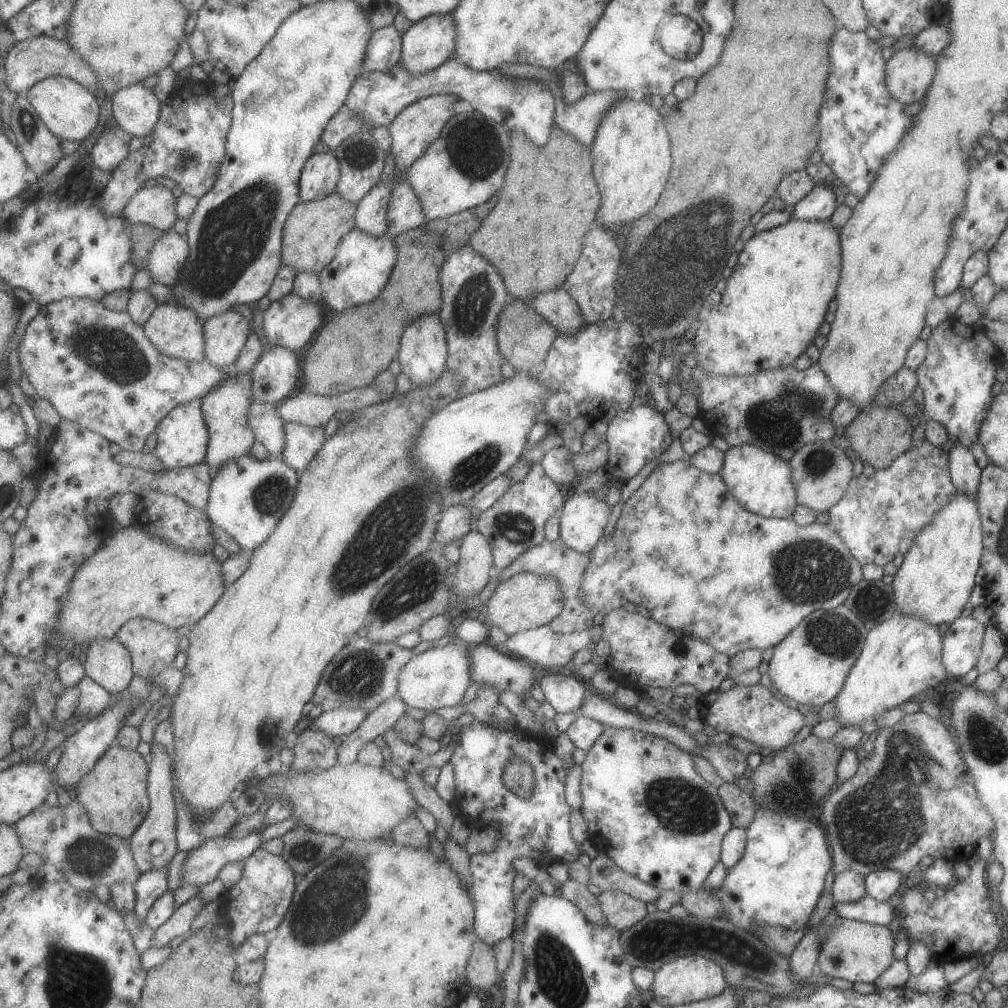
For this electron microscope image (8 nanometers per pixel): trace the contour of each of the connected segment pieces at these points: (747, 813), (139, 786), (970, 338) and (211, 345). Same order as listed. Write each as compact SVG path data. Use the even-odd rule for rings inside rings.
M730 782L717 787L733 826L747 829L756 816L756 801L746 794L738 784Z
M120 744L106 752L98 766L76 788L76 797L91 814L96 830L127 841L133 838L151 813L150 769L148 757L137 750Z
M955 317L944 320L936 328L932 328L930 338L927 342L927 352L924 362L916 371L918 382L923 390L923 417L927 421L940 422L954 445L964 446L972 450L972 444L979 442L979 432L982 422L986 420L990 406L994 404L996 396L992 393L992 386L996 381L996 371L1006 361L1004 355L995 344L985 335L978 326L964 326L957 322Z
M228 310L205 323L207 356L221 369L239 361L253 334L252 321L234 310Z

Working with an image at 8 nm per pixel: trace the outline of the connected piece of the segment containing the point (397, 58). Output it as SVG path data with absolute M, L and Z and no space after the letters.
M395 25L376 30L368 47L367 74L390 72L403 59L404 35Z

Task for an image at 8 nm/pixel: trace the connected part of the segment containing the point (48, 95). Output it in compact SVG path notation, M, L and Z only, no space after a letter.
M52 76L30 88L25 94L37 107L44 122L62 141L77 140L90 145L89 137L94 134L102 120L102 104L96 95L75 78Z

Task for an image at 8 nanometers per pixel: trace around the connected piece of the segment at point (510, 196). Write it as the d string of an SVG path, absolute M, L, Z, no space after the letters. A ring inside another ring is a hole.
M560 124L555 128L552 140L540 148L526 132L511 131L516 148L512 182L504 190L504 202L483 219L483 227L470 240L504 274L512 298L528 302L542 292L558 290L576 270L602 200L598 179L592 174L592 146L582 144Z

